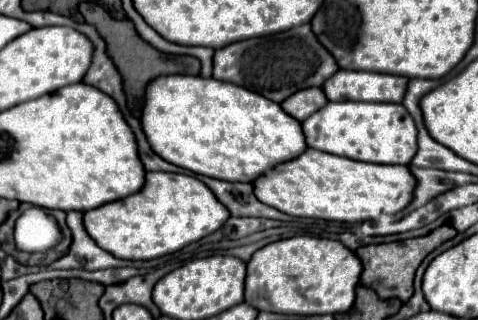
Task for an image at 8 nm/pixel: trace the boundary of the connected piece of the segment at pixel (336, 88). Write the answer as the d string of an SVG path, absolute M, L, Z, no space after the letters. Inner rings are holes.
M336 71L324 85L328 101L384 101L400 103L406 93L408 79L370 71Z

